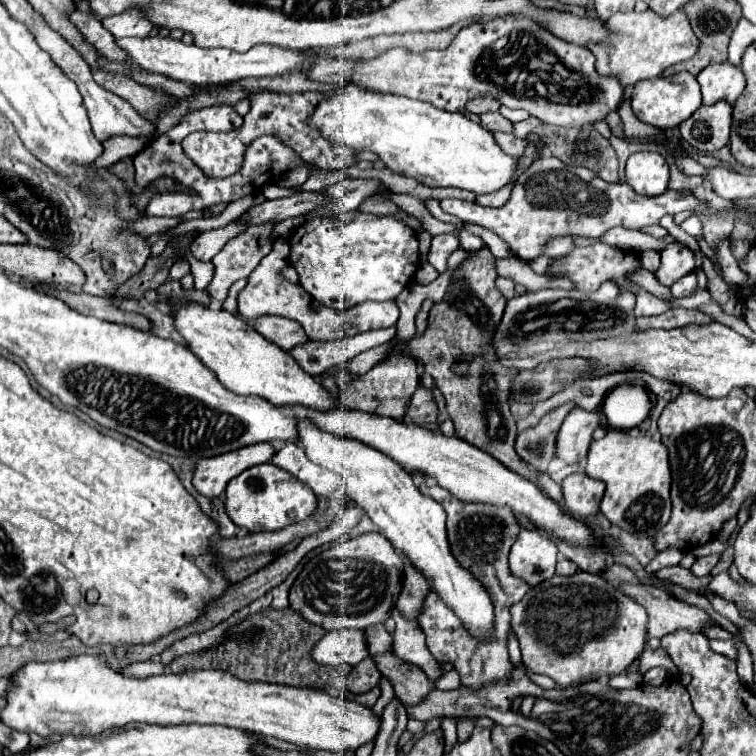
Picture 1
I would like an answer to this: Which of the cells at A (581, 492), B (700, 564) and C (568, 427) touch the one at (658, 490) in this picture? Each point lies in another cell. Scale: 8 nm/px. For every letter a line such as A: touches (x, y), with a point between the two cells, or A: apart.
A: touches (600, 481)
B: apart
C: touches (588, 451)

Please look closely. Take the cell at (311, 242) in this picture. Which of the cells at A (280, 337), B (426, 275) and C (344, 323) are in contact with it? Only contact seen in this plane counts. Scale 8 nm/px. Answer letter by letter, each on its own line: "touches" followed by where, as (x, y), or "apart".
A: apart
B: touches (416, 270)
C: touches (337, 309)

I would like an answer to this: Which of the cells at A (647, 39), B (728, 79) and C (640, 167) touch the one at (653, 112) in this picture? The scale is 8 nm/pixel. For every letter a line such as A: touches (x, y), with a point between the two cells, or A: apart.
A: touches (645, 79)
B: touches (699, 90)
C: apart

